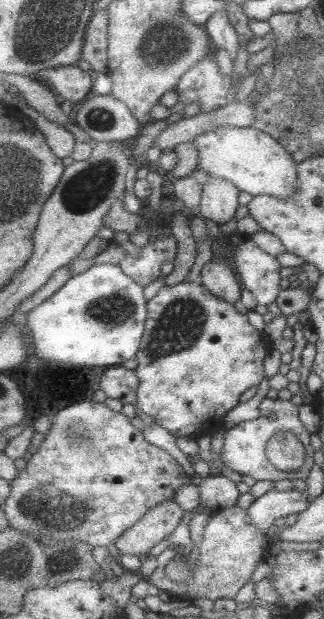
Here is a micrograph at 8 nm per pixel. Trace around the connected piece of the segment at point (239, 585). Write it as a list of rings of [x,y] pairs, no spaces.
[[[233,507],[216,510],[206,529],[204,542],[200,552],[198,566],[194,569],[193,577],[179,582],[167,575],[167,562],[172,552],[161,554],[156,560],[157,567],[146,580],[159,587],[160,590],[172,591],[174,594],[186,596],[196,593],[198,598],[207,598],[213,601],[219,599],[235,599],[239,591],[249,583],[255,575],[259,563],[265,559],[268,551],[263,552],[266,532],[250,522],[250,511],[247,508]]]

